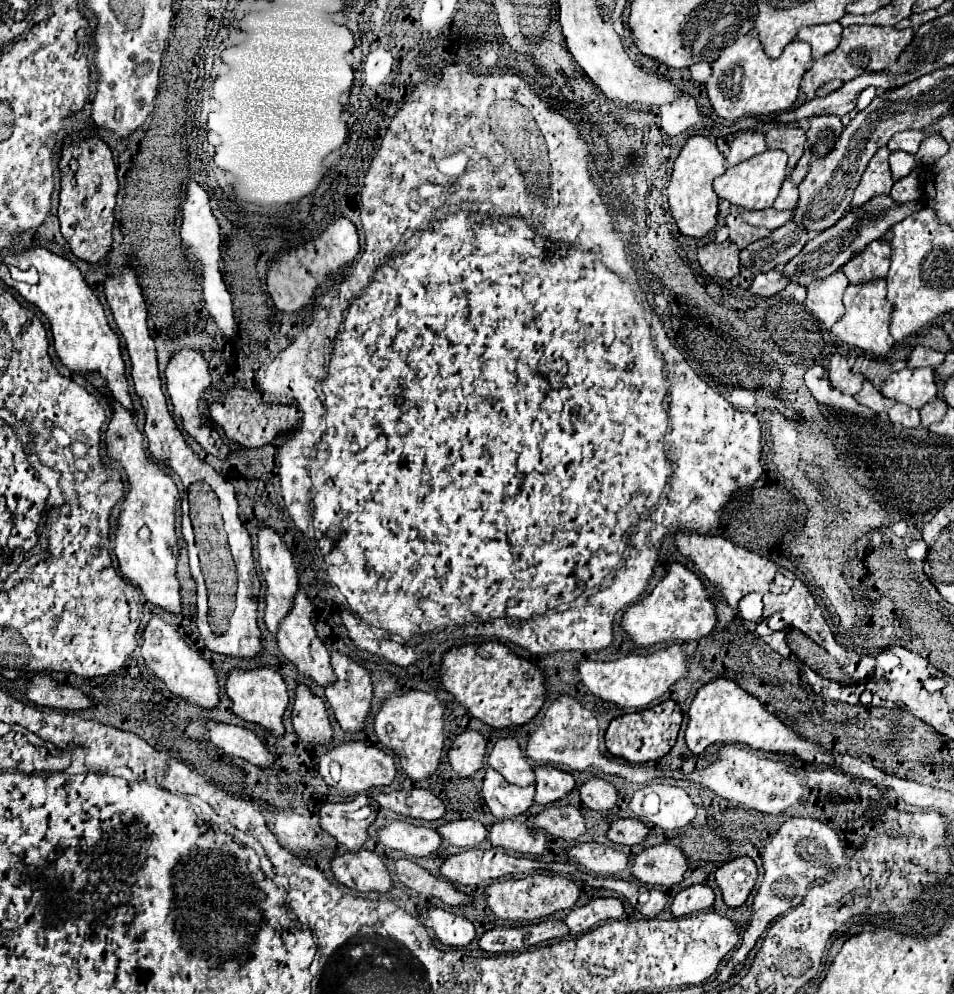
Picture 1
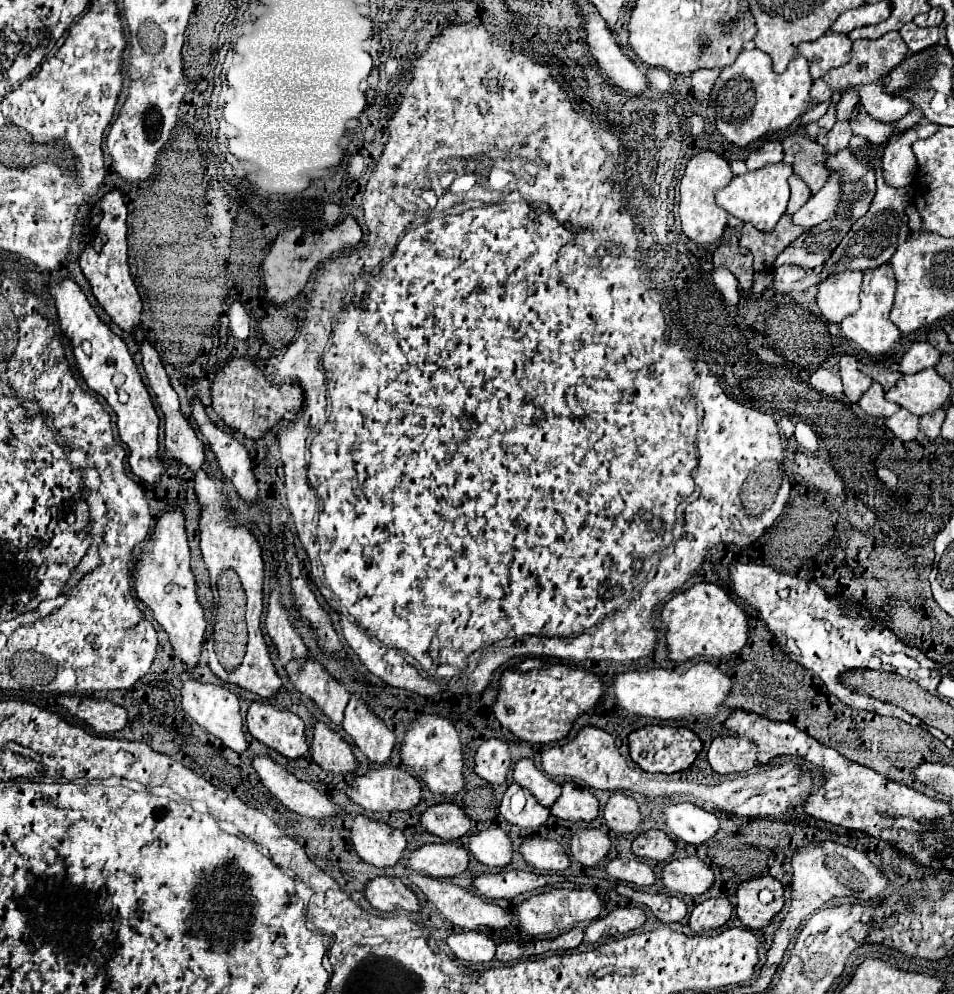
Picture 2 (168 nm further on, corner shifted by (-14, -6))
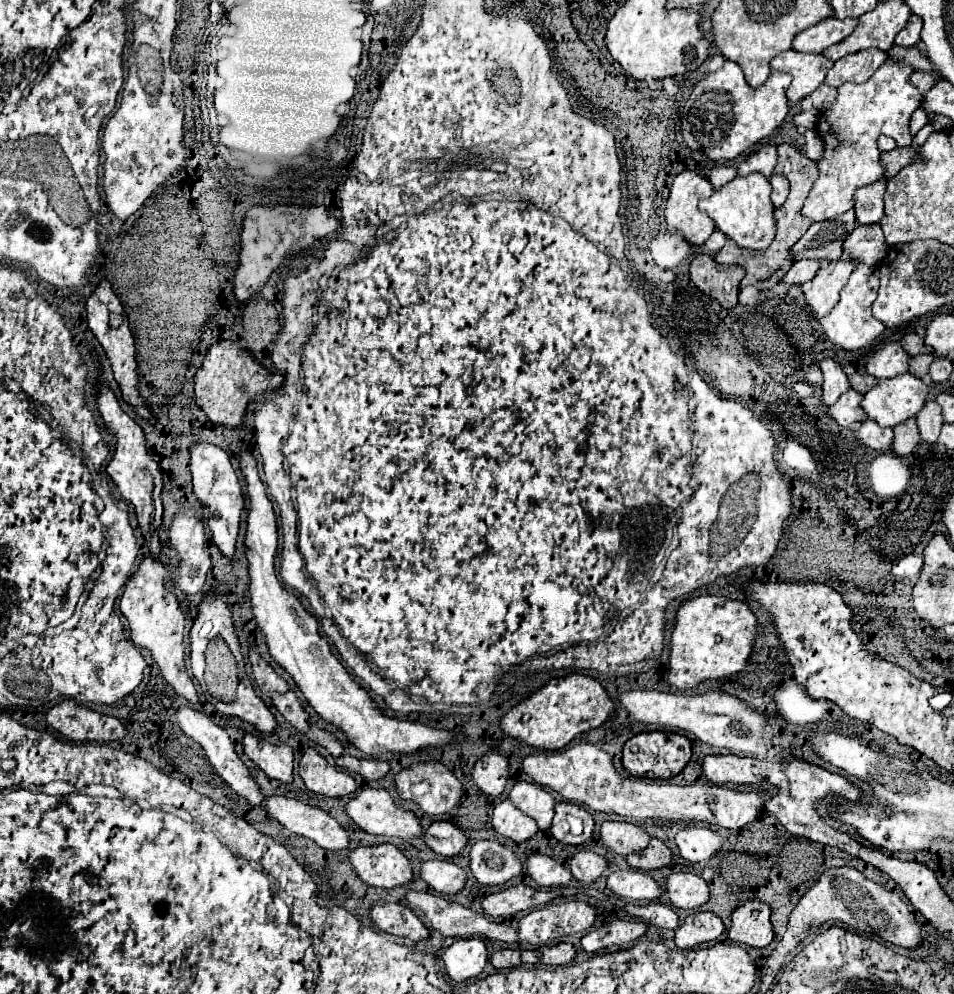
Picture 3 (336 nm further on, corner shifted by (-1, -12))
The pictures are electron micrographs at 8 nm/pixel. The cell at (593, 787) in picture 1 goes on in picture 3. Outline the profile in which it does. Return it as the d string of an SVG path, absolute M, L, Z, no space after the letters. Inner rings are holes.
M604 822L600 828L600 838L610 850L622 856L640 852L650 844L650 834L630 822Z

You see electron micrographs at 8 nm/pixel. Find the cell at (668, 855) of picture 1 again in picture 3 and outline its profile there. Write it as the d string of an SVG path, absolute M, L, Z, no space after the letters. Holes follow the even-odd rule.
M670 874L666 880L666 894L680 910L694 910L708 902L708 884L694 874Z

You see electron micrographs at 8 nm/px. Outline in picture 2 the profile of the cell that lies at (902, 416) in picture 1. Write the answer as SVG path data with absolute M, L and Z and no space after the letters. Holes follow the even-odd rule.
M901 408L897 414L893 414L891 418L885 420L885 424L893 430L893 434L899 438L899 440L913 440L919 432L919 416L917 414L911 414L909 410Z

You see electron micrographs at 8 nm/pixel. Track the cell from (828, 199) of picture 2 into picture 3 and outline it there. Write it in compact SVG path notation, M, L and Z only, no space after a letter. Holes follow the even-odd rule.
M888 58L874 76L864 84L844 82L838 86L838 96L832 106L820 112L816 132L824 142L824 152L820 156L818 170L820 176L814 182L810 196L804 202L802 214L812 222L832 220L850 208L854 208L854 192L882 178L886 172L880 162L880 150L876 138L880 134L892 136L898 148L910 148L912 136L908 130L910 116L922 104L922 94L910 84L910 74L914 68L906 62L896 62Z

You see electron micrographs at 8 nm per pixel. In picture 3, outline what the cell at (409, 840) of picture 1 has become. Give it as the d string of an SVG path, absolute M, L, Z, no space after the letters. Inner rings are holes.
M430 860L422 866L420 878L440 894L458 894L466 886L466 870L448 860Z

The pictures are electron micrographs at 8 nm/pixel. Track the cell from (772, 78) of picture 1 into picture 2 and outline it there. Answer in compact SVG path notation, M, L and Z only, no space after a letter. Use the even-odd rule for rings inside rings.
M743 50L737 56L737 60L731 66L723 68L719 78L715 80L715 88L711 92L711 100L715 106L715 124L719 132L725 136L721 128L725 126L725 122L731 122L733 136L725 138L737 146L747 146L765 132L787 128L797 116L807 112L807 108L811 106L811 84L813 78L809 74L807 58L795 56L789 68L783 74L777 74L773 72L771 58L763 50Z

